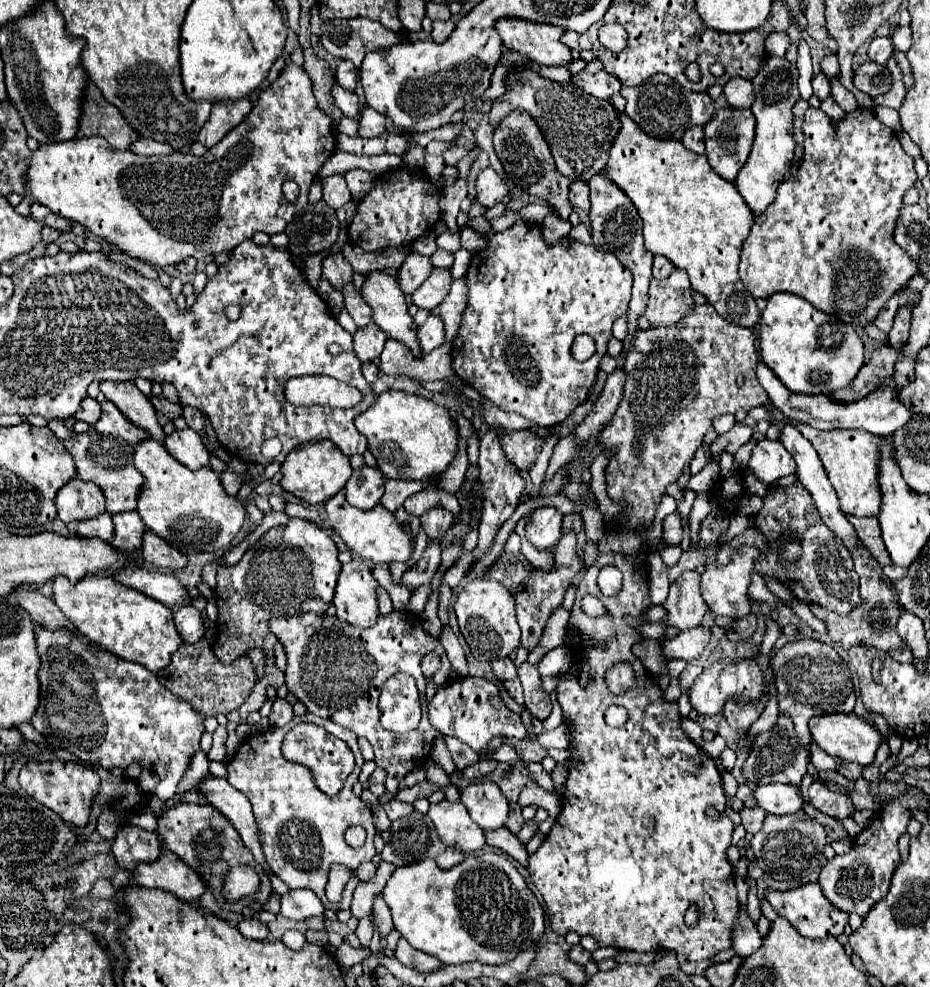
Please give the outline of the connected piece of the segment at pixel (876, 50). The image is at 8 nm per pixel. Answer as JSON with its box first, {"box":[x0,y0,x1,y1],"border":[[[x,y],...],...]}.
{"box":[867,38,893,66],"border":[[[873,38],[869,42],[869,48],[867,48],[867,56],[871,62],[877,62],[881,66],[887,64],[887,60],[891,58],[891,52],[893,52],[893,42],[891,38]]]}

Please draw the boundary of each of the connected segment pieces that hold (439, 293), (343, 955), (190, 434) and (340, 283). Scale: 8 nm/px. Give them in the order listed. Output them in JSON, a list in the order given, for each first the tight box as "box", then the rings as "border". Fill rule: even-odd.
[{"box":[411,268,453,310],"border":[[[433,268],[427,282],[423,282],[423,286],[411,296],[411,302],[421,310],[433,310],[449,294],[451,282],[453,282],[453,278],[451,278],[449,270]]]},{"box":[335,942,371,968],"border":[[[343,942],[337,950],[335,950],[335,958],[343,968],[351,968],[353,964],[359,964],[361,960],[365,960],[371,954],[369,948],[351,948],[347,942]]]},{"box":[163,428,209,470],"border":[[[191,428],[175,430],[171,436],[163,440],[163,444],[173,454],[173,458],[177,458],[181,464],[185,464],[191,470],[209,466],[209,452],[203,446],[201,436]]]},{"box":[323,252,353,290],"border":[[[341,252],[323,258],[323,278],[327,278],[337,290],[341,290],[347,282],[351,282],[351,276],[353,276],[353,268]]]}]

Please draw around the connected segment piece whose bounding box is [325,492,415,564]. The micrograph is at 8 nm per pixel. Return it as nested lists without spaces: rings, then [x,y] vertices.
[[[335,494],[327,504],[327,518],[335,534],[339,534],[347,546],[357,552],[361,558],[369,558],[373,564],[391,564],[391,562],[409,562],[413,556],[413,536],[409,536],[403,524],[389,512],[385,506],[377,504],[371,510],[359,510],[345,500],[345,494]]]

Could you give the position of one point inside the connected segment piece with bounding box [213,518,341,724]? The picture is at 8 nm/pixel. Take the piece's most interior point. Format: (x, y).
(294, 569)

